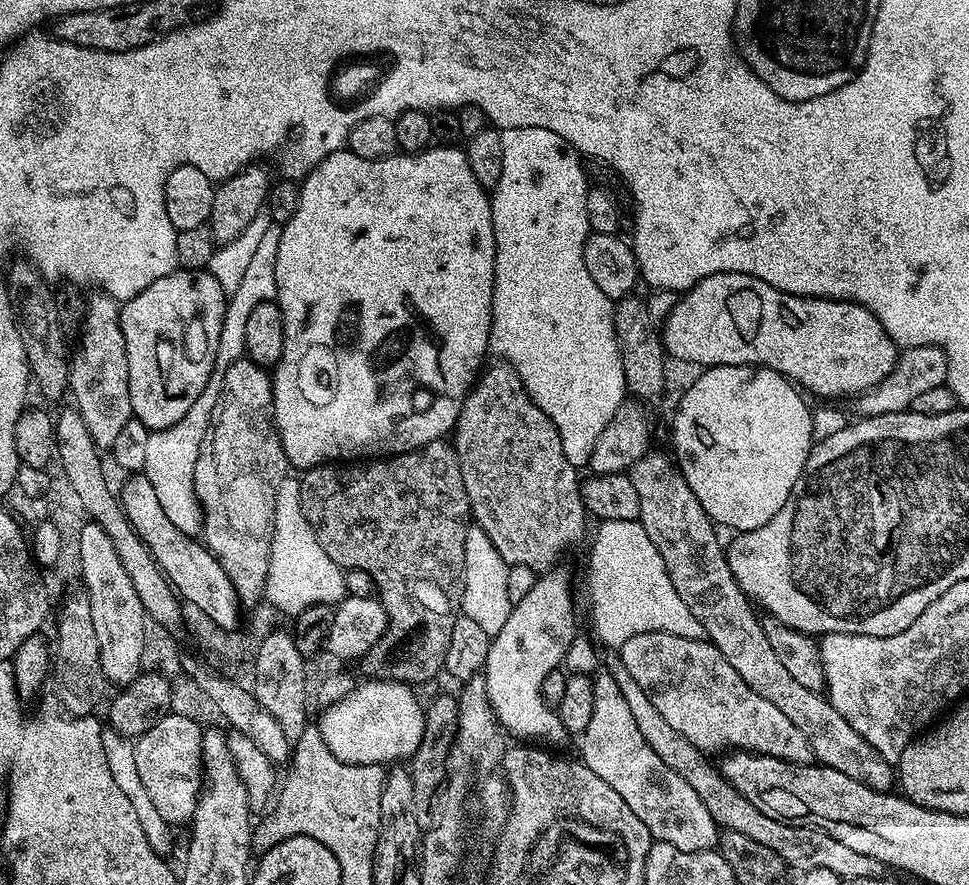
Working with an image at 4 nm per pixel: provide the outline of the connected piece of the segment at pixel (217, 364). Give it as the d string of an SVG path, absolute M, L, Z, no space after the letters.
M269 223L266 234L254 249L246 274L238 290L227 297L222 318L222 334L218 337L218 354L214 358L214 370L208 379L206 390L198 394L198 402L186 410L183 418L178 418L174 426L166 426L160 432L149 431L146 442L146 462L142 475L154 486L154 494L158 494L158 502L162 502L162 510L166 510L166 518L178 526L186 535L199 537L204 523L204 514L200 500L194 490L194 464L198 462L198 450L204 441L204 428L210 422L210 414L214 414L214 406L218 402L218 394L222 390L222 378L226 370L236 360L244 356L246 346L246 322L250 318L250 310L260 302L276 299L276 279L274 278L274 262L278 254L281 225Z

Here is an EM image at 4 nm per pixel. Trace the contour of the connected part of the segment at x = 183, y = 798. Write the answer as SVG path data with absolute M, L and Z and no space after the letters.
M169 714L150 726L150 730L135 741L134 762L142 777L142 786L146 786L146 794L150 794L158 814L162 814L169 826L187 825L196 810L204 771L203 737L201 725L195 720Z

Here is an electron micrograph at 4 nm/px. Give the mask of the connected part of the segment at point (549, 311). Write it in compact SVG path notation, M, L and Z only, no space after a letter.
M540 124L527 126L513 126L500 132L502 138L502 178L496 183L491 193L492 221L494 222L494 242L496 243L496 261L494 262L494 294L492 295L492 325L490 326L490 338L488 347L493 357L499 358L503 363L510 365L522 378L525 390L530 398L544 413L554 422L562 440L562 450L570 464L577 468L587 465L590 454L593 452L594 442L598 442L598 434L614 418L614 410L618 410L620 404L625 403L626 389L624 386L624 367L620 357L620 347L616 341L616 327L614 326L613 301L609 300L602 290L598 290L594 278L590 278L590 270L586 270L584 261L584 244L588 241L590 229L588 215L586 214L586 194L590 187L588 176L584 173L585 161L581 153L569 146L566 138L562 138L559 132L546 130Z

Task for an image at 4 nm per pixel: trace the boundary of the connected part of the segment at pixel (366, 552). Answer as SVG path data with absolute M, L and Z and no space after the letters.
M447 439L435 440L426 446L416 448L413 452L401 452L398 456L376 458L371 462L352 462L347 466L321 466L307 469L299 477L300 501L302 502L302 514L306 522L310 522L310 530L318 538L322 550L330 554L330 558L339 568L366 570L375 584L380 605L388 615L388 628L374 642L374 646L363 657L362 664L368 667L367 675L373 680L396 680L399 684L417 686L432 680L436 675L441 675L444 659L446 658L446 646L450 646L450 630L454 630L454 622L461 615L464 588L464 563L466 562L466 536L470 527L470 509L466 498L466 486L462 482L462 470L458 466L458 454L455 447Z

